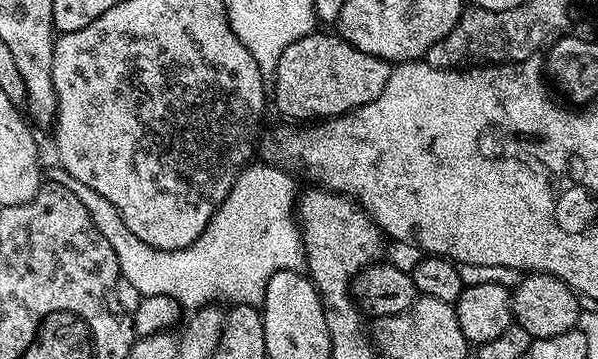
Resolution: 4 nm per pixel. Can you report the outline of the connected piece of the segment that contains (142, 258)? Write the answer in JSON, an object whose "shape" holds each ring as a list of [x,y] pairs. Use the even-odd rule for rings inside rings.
{"shape":[[[250,163],[241,170],[227,199],[223,199],[223,203],[207,223],[203,235],[199,235],[195,243],[182,249],[156,249],[143,243],[139,235],[131,235],[119,211],[115,211],[113,204],[103,199],[99,191],[91,191],[91,187],[84,185],[80,179],[71,179],[71,175],[63,171],[56,174],[55,180],[63,187],[67,187],[67,191],[74,193],[83,202],[83,207],[87,207],[87,215],[91,215],[91,221],[95,223],[95,227],[99,227],[99,233],[103,235],[103,239],[111,243],[111,248],[115,251],[115,259],[119,259],[119,271],[124,284],[129,284],[142,298],[157,295],[170,296],[189,311],[200,309],[201,306],[210,303],[225,303],[221,301],[260,306],[265,300],[267,283],[271,275],[279,271],[292,269],[301,271],[306,268],[305,244],[301,238],[301,226],[297,219],[299,188],[297,189],[296,183],[293,182],[294,174],[279,165],[260,164]]]}

